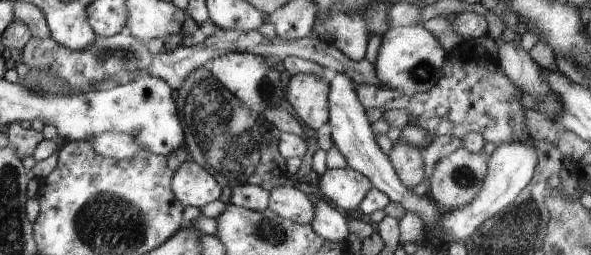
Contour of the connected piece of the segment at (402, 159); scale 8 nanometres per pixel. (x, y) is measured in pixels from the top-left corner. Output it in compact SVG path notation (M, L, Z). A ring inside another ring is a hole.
M399 139L388 155L397 177L410 190L425 181L425 165L421 151Z

